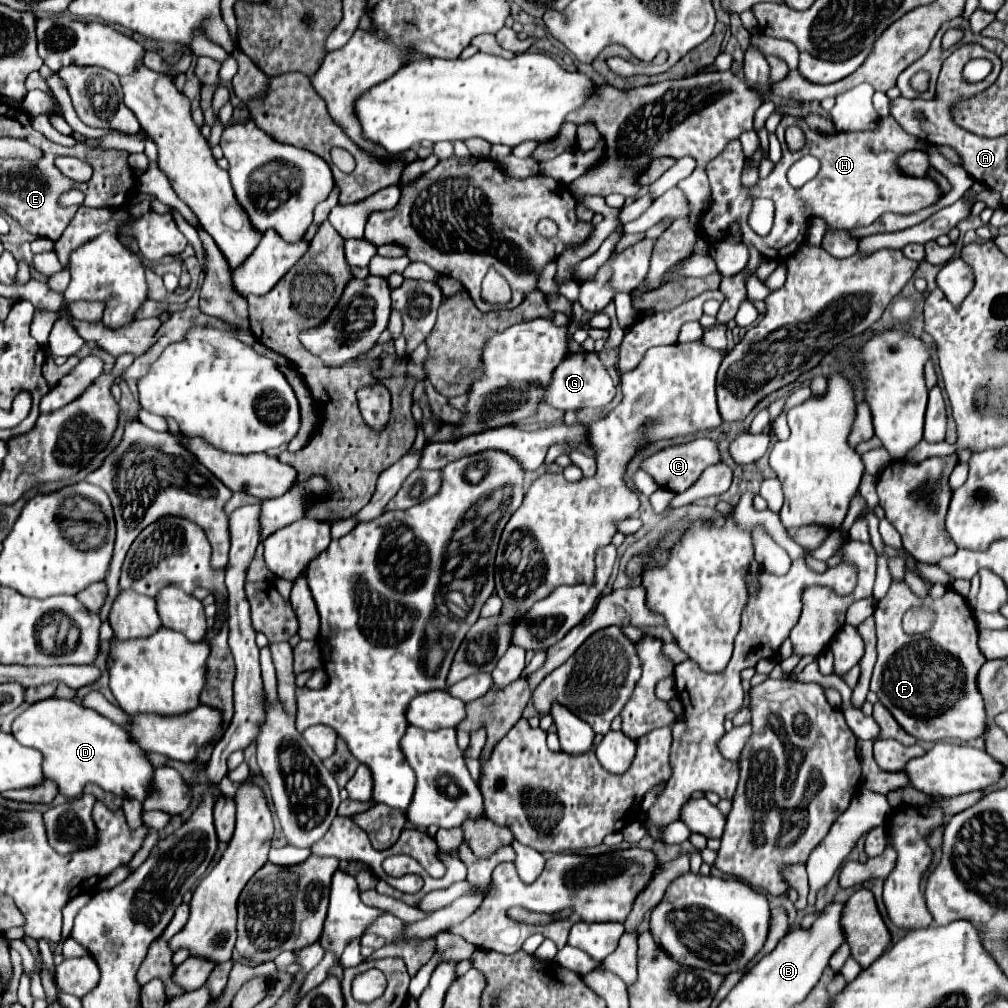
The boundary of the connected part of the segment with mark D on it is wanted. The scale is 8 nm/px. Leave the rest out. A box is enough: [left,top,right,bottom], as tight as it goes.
[11,698,153,800]

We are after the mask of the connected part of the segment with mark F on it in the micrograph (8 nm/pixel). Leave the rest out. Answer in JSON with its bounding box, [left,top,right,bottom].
[871,582,985,742]

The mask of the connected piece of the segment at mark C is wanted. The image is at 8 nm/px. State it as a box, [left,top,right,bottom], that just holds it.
[641,438,721,492]

